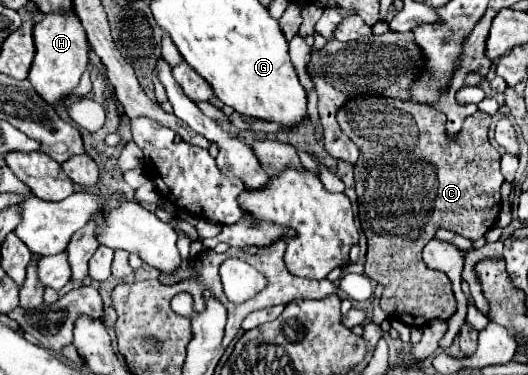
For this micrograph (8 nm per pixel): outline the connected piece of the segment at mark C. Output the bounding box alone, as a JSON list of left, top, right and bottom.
[336,96,504,328]

